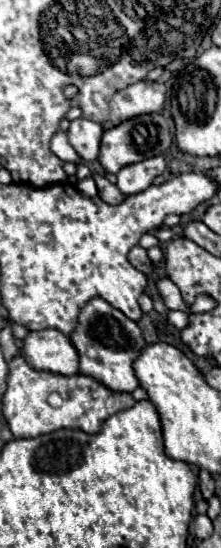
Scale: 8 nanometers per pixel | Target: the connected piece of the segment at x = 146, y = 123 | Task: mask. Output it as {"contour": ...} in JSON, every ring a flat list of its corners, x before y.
{"contour":[[146,113,146,115,126,119,114,127,106,129,102,135,102,141,100,141,98,161,108,173,118,173,126,165,166,153,170,149,170,145,172,145,172,121,162,113]]}

